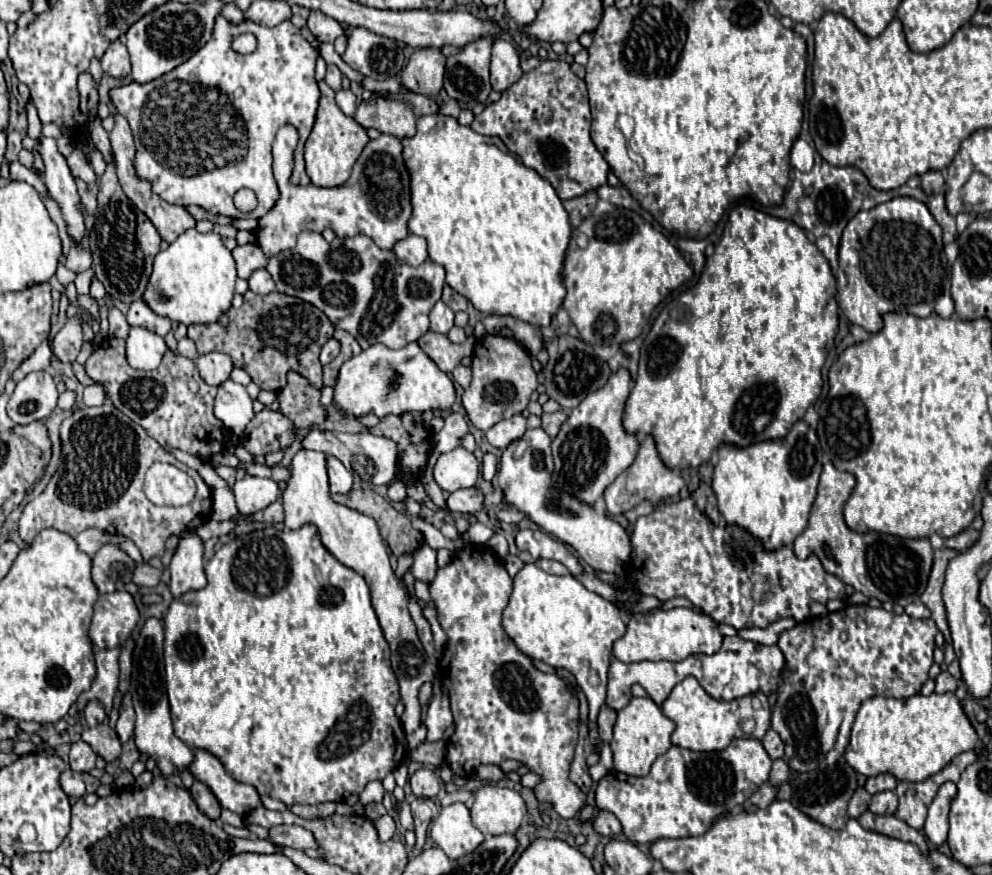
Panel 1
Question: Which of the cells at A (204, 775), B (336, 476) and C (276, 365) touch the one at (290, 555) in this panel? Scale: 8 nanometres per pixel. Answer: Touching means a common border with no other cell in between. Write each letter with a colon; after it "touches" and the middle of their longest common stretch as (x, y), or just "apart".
A: touches (226, 770)
B: apart
C: apart

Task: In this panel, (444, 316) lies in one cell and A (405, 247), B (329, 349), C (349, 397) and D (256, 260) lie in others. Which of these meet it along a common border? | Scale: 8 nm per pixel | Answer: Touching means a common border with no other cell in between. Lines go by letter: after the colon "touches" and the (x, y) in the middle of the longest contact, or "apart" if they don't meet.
A: apart
B: apart
C: apart
D: apart

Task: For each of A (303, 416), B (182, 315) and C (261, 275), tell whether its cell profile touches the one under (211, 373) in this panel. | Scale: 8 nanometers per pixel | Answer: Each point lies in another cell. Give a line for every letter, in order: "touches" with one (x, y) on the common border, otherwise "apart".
A: apart
B: apart
C: apart

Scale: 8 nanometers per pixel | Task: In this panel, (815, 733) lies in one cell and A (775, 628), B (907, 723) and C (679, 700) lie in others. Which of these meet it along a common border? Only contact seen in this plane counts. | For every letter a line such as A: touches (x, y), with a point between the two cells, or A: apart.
A: touches (785, 630)
B: touches (889, 696)
C: touches (770, 717)

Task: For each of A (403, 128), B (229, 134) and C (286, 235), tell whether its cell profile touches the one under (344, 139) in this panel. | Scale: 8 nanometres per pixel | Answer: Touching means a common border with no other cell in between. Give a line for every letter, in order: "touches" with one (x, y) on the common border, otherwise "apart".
A: touches (359, 124)
B: touches (309, 134)
C: touches (349, 175)

